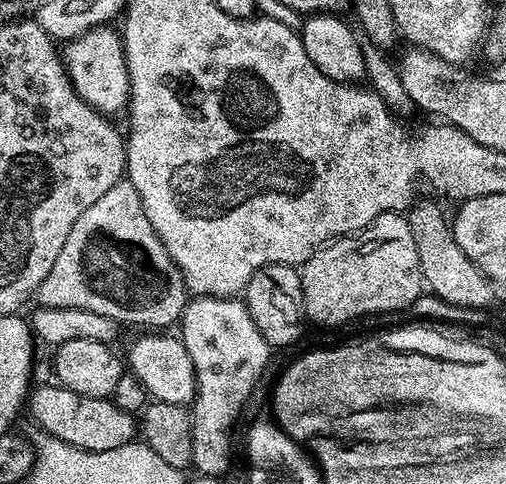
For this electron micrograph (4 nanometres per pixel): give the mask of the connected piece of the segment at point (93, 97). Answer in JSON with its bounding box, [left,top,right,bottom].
[61,25,130,116]

